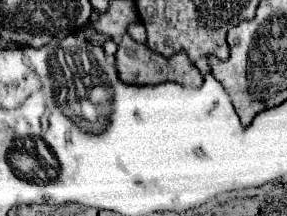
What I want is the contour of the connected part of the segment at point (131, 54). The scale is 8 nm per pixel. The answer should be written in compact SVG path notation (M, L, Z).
M123 35L121 43L117 47L115 59L117 59L117 71L119 71L121 81L129 83L129 85L157 85L163 81L173 81L173 83L191 85L191 87L203 85L203 77L201 77L199 69L189 61L187 53L175 53L173 57L163 57L163 55L151 51L147 45L135 43L129 35Z

